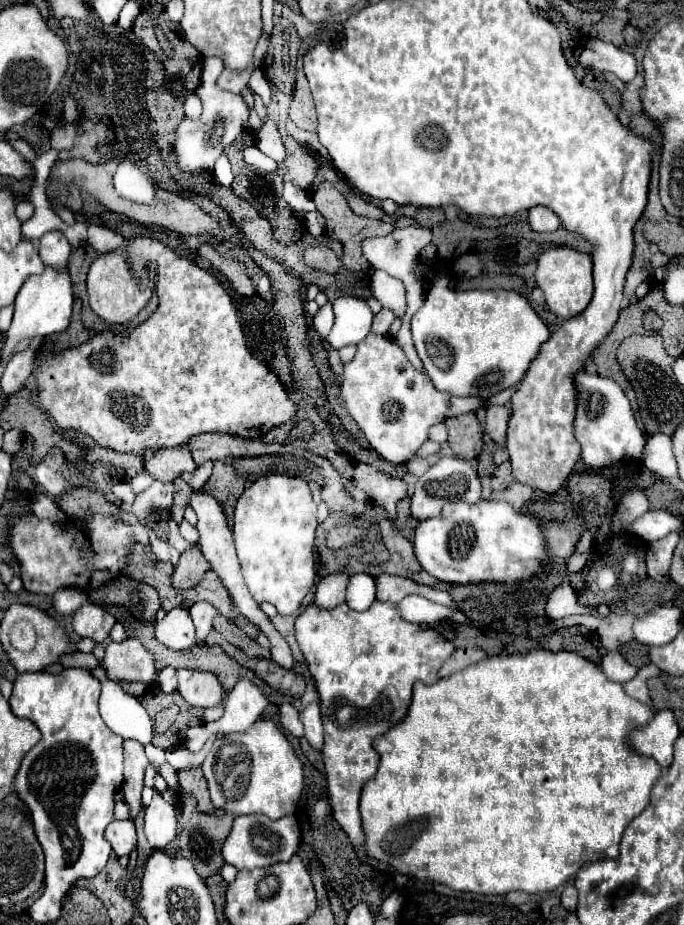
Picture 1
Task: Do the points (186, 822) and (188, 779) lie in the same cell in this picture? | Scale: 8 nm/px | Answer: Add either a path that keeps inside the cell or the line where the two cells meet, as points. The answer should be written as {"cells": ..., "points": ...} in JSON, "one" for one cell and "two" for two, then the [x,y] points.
{"cells":"two","points":[[179,790],[191,793],[198,800],[198,807],[204,813],[210,815],[220,815],[221,813]]}

